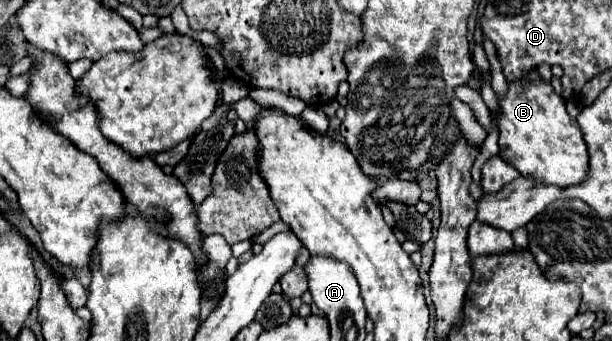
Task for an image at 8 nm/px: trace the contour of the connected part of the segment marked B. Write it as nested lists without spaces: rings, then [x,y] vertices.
[[[536,70],[528,72],[518,82],[508,84],[508,92],[498,98],[500,104],[500,116],[496,120],[498,126],[498,146],[500,146],[500,156],[512,164],[522,176],[534,176],[540,182],[546,184],[556,184],[560,188],[572,186],[582,182],[588,174],[588,150],[586,142],[582,138],[582,130],[578,122],[566,112],[566,102],[554,92],[550,82],[544,82]]]

